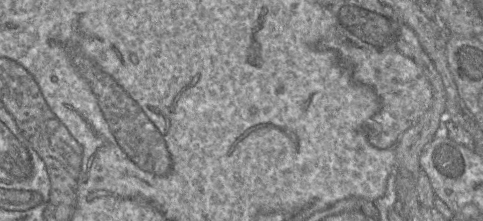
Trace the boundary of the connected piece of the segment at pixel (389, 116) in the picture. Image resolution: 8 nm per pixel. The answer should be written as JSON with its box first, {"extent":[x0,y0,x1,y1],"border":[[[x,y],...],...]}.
{"extent":[337,39,430,149],"border":[[[344,39],[337,52],[341,61],[349,68],[352,78],[370,86],[379,98],[380,110],[364,124],[368,142],[378,149],[394,149],[402,134],[415,125],[430,107],[430,82],[415,61],[398,50],[370,51]]]}

